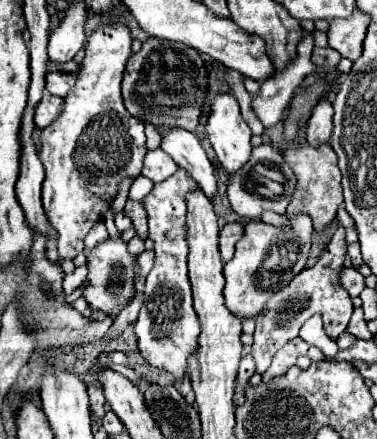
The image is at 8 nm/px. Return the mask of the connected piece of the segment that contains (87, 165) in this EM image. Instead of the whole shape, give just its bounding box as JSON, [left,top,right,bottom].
[39,19,145,261]

